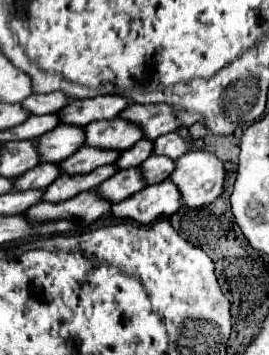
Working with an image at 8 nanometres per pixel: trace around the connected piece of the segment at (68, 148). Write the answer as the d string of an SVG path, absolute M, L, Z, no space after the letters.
M62 123L56 125L52 131L48 131L46 135L40 135L40 139L36 139L40 163L60 163L82 145L84 145L84 129Z

